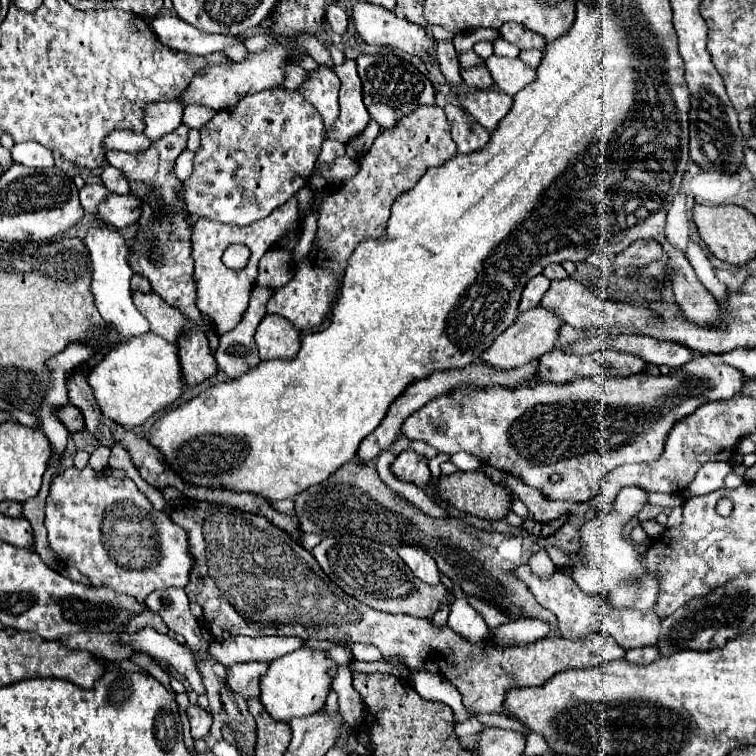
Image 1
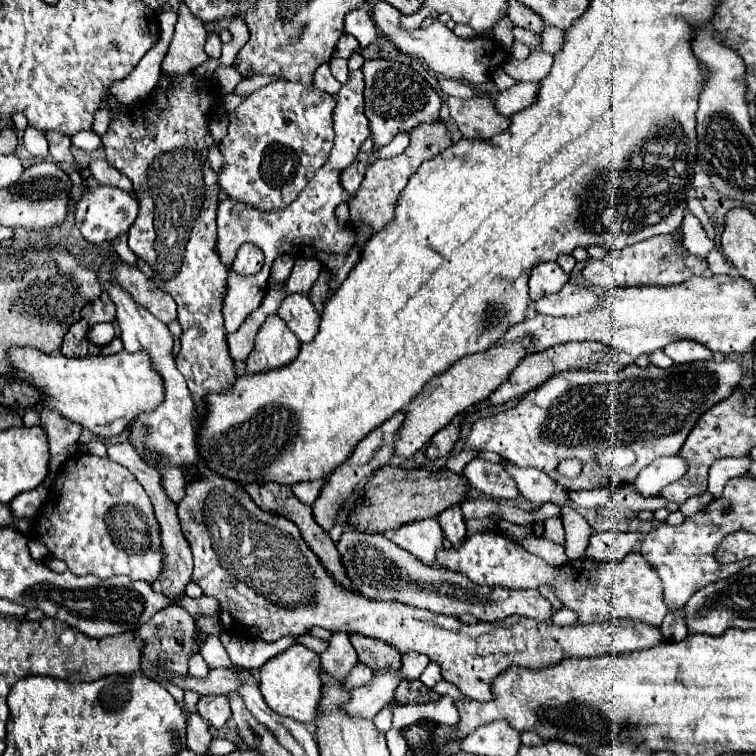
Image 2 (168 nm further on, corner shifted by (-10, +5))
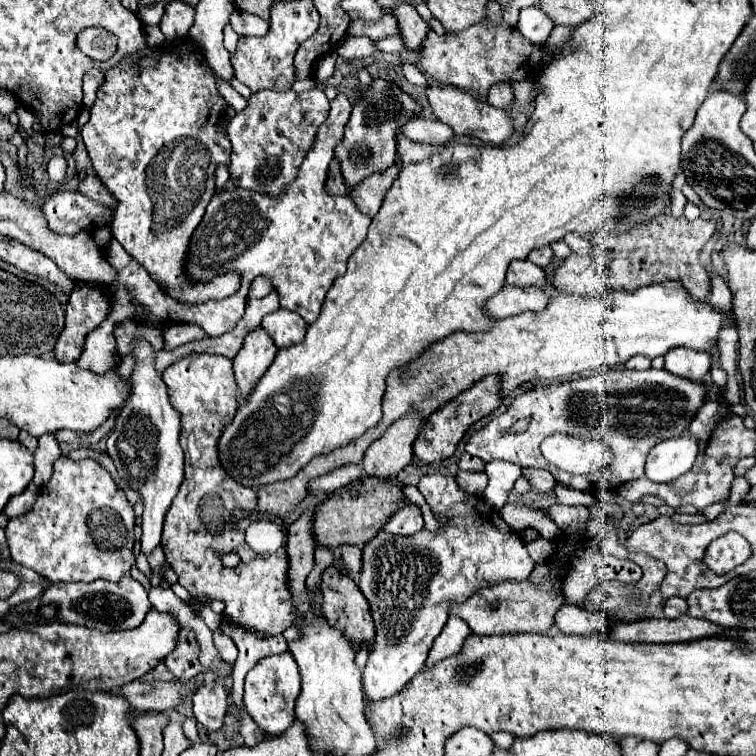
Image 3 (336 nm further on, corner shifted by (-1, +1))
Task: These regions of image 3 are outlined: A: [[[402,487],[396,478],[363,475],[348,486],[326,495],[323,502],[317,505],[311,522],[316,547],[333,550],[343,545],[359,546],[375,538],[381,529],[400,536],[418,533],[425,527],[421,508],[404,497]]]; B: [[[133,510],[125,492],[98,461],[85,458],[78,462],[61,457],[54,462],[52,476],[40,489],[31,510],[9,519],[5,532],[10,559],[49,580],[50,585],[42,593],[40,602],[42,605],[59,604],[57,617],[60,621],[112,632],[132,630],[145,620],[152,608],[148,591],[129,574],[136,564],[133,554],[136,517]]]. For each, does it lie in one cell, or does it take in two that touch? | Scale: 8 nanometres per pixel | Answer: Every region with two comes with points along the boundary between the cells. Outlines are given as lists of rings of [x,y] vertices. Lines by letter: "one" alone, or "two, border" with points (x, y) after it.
A: two, border (403, 496), (401, 505), (386, 519), (384, 528)
B: two, border (128, 573), (116, 581), (99, 577), (93, 581), (58, 581), (50, 583)

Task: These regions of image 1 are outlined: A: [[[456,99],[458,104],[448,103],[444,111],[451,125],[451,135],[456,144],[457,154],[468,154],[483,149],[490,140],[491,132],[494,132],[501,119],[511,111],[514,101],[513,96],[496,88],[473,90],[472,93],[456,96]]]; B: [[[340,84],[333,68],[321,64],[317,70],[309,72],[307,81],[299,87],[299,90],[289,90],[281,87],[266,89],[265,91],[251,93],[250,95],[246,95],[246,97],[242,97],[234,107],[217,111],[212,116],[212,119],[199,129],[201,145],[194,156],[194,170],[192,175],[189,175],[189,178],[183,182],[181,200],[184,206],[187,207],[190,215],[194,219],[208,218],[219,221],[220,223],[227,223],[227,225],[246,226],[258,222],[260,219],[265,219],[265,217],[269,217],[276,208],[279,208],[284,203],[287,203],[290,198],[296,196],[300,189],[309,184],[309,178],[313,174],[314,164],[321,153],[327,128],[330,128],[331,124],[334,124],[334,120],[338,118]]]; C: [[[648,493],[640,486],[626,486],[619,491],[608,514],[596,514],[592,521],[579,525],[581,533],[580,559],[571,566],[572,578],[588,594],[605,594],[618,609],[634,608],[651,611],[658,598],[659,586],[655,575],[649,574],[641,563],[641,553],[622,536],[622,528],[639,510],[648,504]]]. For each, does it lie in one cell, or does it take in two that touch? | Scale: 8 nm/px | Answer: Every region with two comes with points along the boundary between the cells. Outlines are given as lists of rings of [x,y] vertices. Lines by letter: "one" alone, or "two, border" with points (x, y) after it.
A: two, border (458, 105), (474, 118), (490, 132)
B: two, border (299, 90), (319, 114), (326, 128)
C: one

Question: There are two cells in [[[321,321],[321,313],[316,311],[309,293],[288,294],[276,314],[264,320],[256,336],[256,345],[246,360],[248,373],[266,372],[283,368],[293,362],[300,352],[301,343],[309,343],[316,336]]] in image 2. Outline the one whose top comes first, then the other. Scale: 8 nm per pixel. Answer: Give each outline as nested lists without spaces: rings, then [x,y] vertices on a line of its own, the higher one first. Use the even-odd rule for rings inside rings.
[[[309,293],[288,294],[277,314],[284,319],[288,329],[296,334],[301,343],[309,343],[316,336],[321,313],[316,311]]]
[[[277,313],[264,320],[255,341],[255,348],[245,362],[248,373],[283,368],[300,352],[300,339]]]

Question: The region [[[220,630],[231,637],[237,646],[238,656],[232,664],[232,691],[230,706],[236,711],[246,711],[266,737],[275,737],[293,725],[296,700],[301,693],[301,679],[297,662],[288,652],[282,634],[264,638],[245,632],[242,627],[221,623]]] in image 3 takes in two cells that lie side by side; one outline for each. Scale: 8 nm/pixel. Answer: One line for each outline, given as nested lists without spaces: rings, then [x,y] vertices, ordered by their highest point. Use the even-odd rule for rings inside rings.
[[[221,623],[220,630],[231,637],[237,646],[238,656],[232,664],[232,691],[230,706],[236,711],[244,711],[244,682],[249,670],[269,655],[278,655],[288,651],[282,634],[264,638],[256,637],[253,633],[245,632],[242,627]]]
[[[290,652],[269,655],[261,658],[247,676],[244,682],[244,711],[266,737],[275,737],[293,725],[296,700],[301,693],[301,679],[297,662]]]

